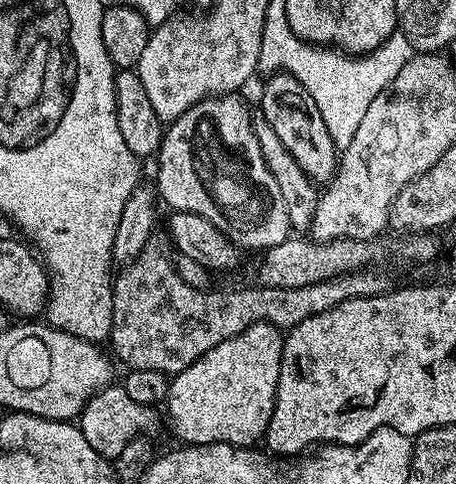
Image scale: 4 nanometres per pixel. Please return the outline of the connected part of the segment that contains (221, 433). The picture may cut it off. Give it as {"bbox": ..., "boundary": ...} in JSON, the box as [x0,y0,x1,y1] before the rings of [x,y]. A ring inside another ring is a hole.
{"bbox":[164,322,282,447],"boundary":[[[257,322],[244,332],[216,344],[200,360],[169,379],[164,409],[170,413],[179,443],[207,446],[223,442],[229,446],[253,447],[263,437],[274,411],[278,377],[282,363],[281,329]]]}

